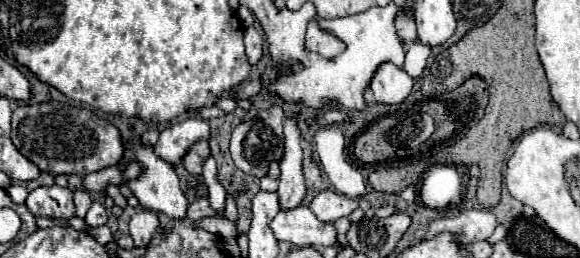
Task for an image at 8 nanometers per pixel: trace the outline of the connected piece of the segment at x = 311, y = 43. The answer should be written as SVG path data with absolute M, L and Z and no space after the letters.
M317 18L309 22L307 34L305 34L305 48L309 52L317 52L325 58L333 58L341 54L346 45L333 34L324 32L317 24Z

